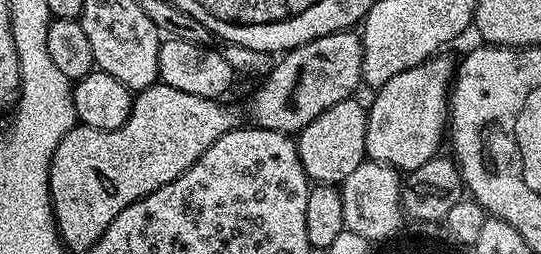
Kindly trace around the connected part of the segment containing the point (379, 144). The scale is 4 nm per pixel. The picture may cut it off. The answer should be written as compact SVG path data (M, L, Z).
M438 54L432 56L431 59L425 60L419 66L411 66L411 70L403 70L403 74L395 74L395 78L391 78L385 85L376 89L373 100L373 105L368 105L367 111L369 113L369 121L367 122L367 138L365 139L365 155L368 159L379 162L380 164L390 164L402 174L408 174L416 170L419 166L423 166L423 162L433 159L442 151L441 140L443 144L443 137L447 132L447 125L449 123L449 98L451 95L451 85L455 79L455 60L451 57L445 56L446 54Z

